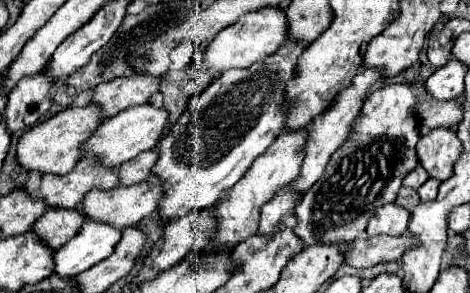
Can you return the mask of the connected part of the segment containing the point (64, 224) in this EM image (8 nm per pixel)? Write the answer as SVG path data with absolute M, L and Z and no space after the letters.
M51 207L47 213L33 225L33 231L45 239L47 245L53 249L63 247L67 239L73 239L81 225L85 223L85 215L79 209L63 209L63 207Z

